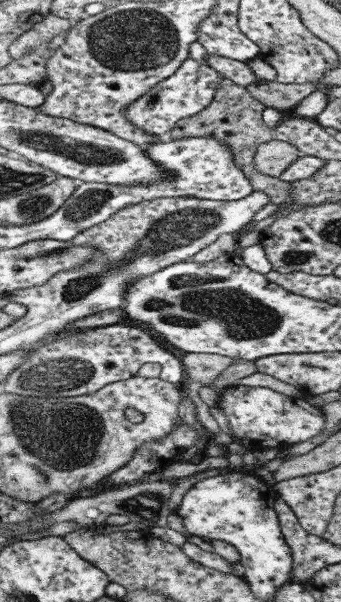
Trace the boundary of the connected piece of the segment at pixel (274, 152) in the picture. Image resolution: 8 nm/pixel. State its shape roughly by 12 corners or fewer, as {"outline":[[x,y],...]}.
{"outline":[[272,139],[257,147],[260,173],[279,178],[300,157],[291,143]]}

